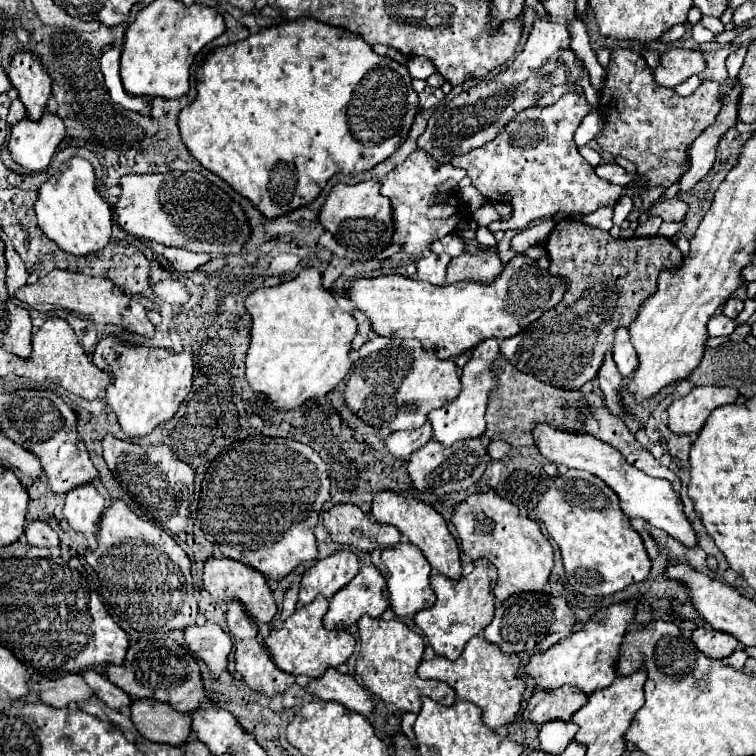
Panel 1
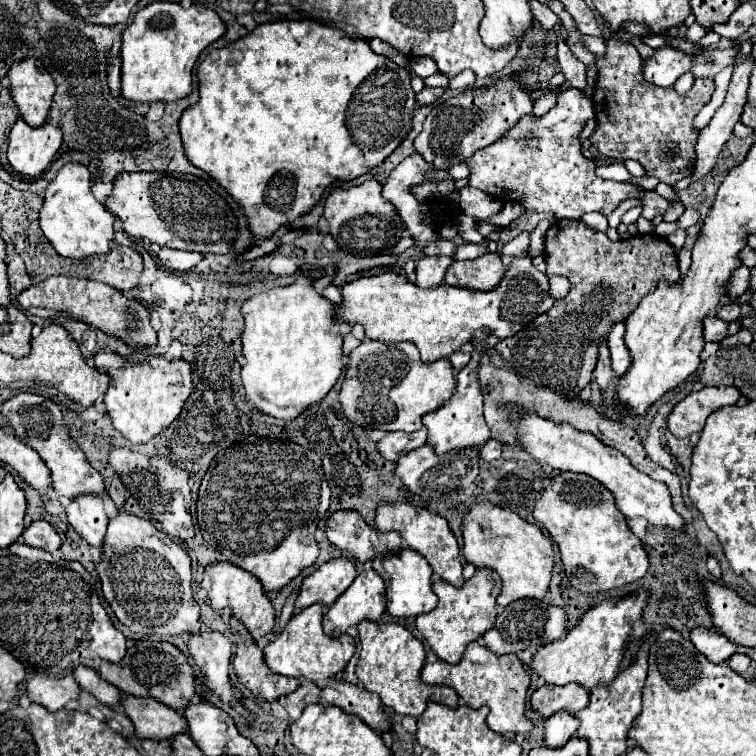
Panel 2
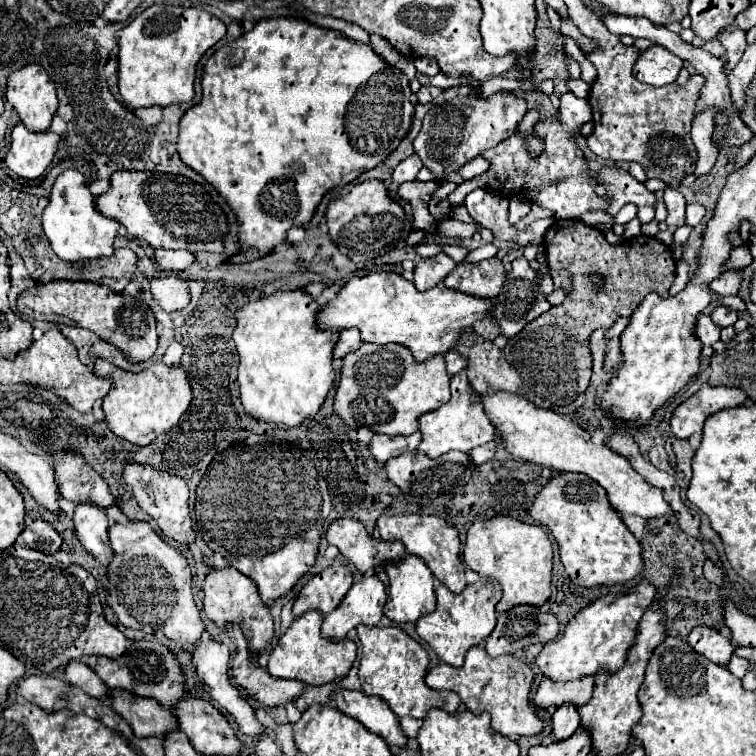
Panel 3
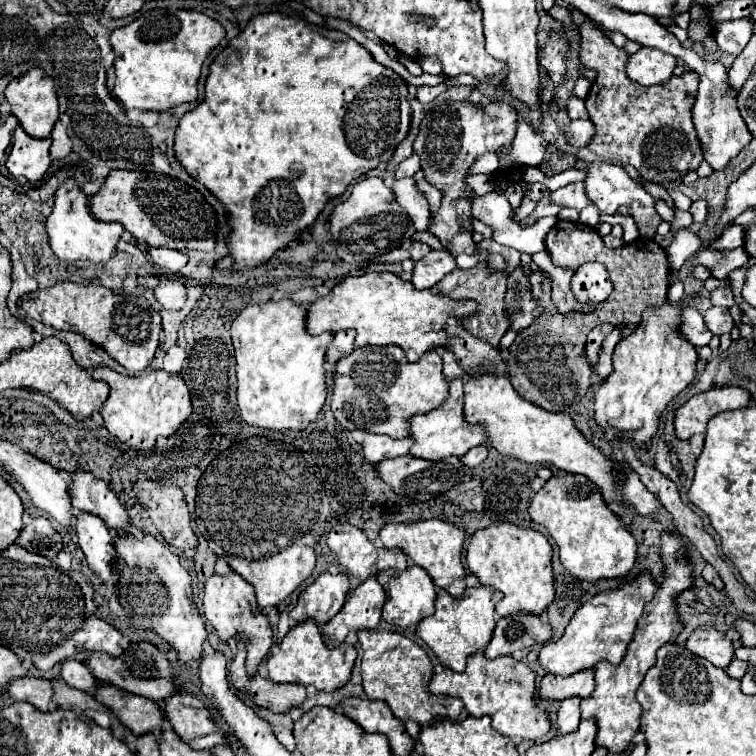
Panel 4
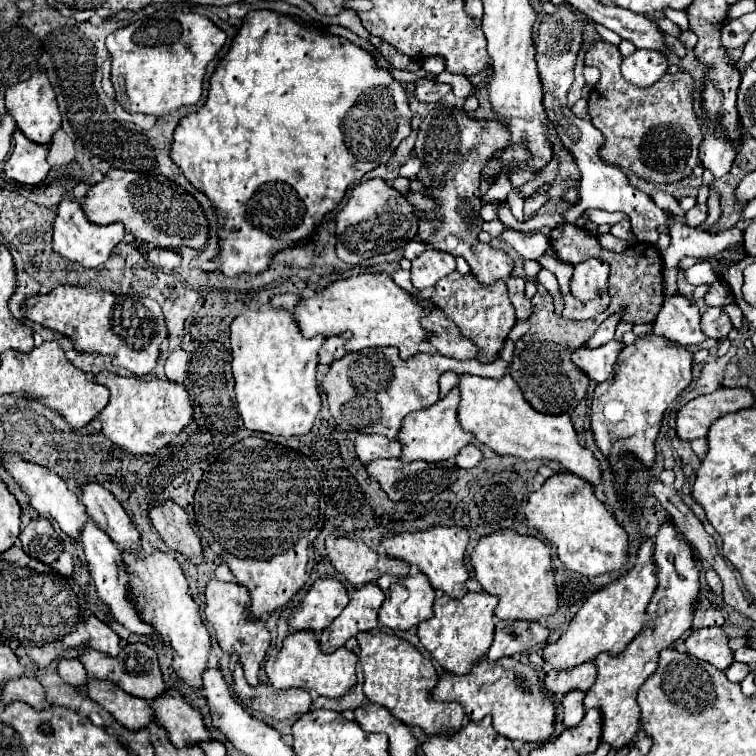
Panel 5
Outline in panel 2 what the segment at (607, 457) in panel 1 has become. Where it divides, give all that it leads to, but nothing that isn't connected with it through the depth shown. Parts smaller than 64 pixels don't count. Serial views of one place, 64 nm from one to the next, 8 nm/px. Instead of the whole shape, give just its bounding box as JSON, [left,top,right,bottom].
[512,414,686,532]

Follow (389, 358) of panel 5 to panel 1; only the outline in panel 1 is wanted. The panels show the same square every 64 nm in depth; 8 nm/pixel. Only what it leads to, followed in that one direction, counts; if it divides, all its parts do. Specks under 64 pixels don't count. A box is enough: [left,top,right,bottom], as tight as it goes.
[344,336,460,430]

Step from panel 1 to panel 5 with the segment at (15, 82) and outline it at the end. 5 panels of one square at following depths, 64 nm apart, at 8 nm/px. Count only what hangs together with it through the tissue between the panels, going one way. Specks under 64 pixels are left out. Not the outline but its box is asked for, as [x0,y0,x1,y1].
[6,72,60,144]

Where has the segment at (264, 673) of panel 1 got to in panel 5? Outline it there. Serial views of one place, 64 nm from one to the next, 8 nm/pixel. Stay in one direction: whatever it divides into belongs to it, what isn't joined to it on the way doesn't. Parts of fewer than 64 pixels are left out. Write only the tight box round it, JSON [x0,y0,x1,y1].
[232,662,312,720]

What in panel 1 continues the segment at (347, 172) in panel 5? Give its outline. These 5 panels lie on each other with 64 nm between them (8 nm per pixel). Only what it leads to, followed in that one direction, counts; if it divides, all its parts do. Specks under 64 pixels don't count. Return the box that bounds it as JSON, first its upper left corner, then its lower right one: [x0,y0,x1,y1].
[178,18,418,218]

